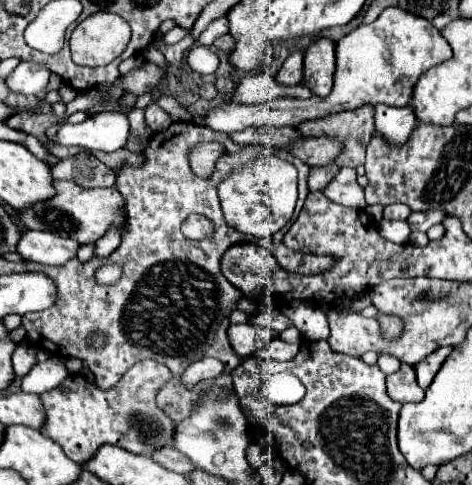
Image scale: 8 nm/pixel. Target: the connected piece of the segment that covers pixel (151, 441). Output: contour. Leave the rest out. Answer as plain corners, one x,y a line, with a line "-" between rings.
141,360
131,366
111,390
99,390
95,384
87,382
85,376
69,374
59,388
41,394
45,406
43,434
53,438
77,464
89,460
101,444
115,444
133,454
149,456
169,444
175,432
175,422
167,414
161,414
155,404
157,392
171,378
171,370
155,360

